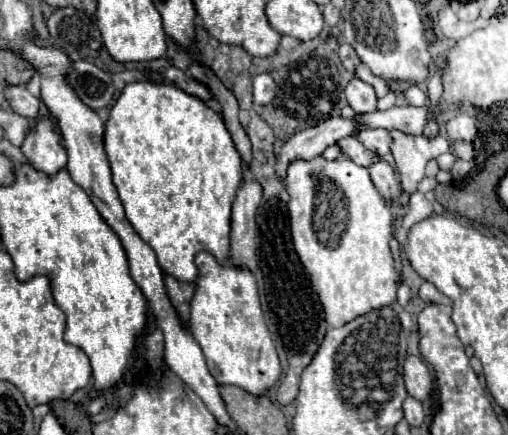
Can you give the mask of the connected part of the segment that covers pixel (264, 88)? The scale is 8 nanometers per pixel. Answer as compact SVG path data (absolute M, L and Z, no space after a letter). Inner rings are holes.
M260 73L254 77L254 103L268 105L276 95L276 83L270 73Z

